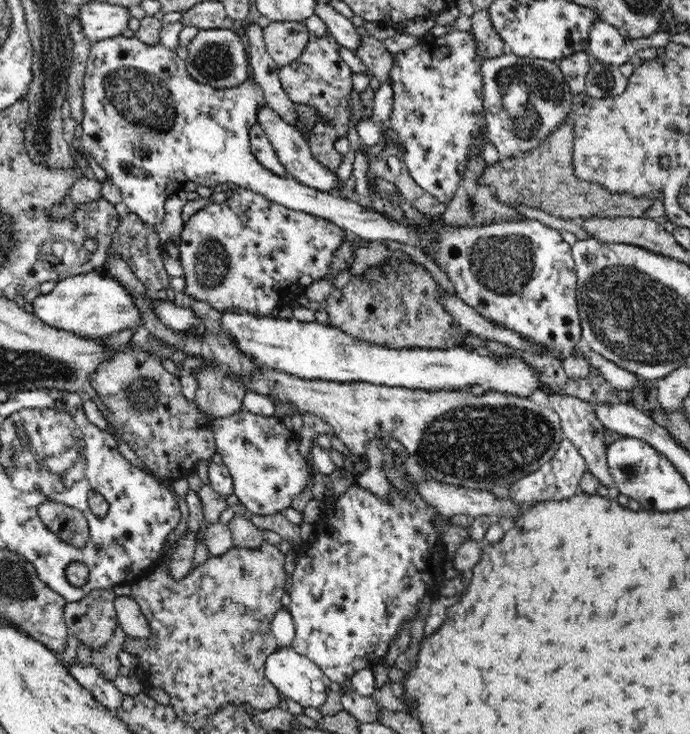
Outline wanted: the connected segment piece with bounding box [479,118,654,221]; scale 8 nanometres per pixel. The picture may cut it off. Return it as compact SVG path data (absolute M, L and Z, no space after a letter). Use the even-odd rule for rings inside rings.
M568 118L540 144L524 152L522 160L501 159L488 166L479 176L480 184L487 184L494 197L506 206L524 205L538 208L562 220L586 220L590 216L618 218L618 216L644 217L654 202L644 197L623 193L610 193L601 184L584 182L574 174L573 165L574 124Z

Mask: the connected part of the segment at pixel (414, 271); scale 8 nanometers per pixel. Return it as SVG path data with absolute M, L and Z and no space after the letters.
M398 251L389 263L381 267L372 267L363 277L363 280L372 284L370 292L355 292L352 290L352 282L349 282L342 289L333 287L329 297L322 302L331 327L339 328L354 339L388 348L446 349L463 345L460 331L464 328L454 321L452 315L440 303L438 282L428 269L415 264L410 255Z

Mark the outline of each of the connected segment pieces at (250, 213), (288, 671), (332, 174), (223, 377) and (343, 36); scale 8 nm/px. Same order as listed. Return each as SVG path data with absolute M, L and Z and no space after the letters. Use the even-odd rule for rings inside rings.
M237 188L233 190L233 195L222 204L209 203L206 207L202 207L200 210L190 216L189 220L185 221L182 232L181 241L179 242L179 255L181 258L182 268L184 269L185 289L184 294L186 297L191 297L193 300L199 300L205 302L215 308L216 310L224 311L228 308L239 308L241 312L250 313L259 316L268 316L270 312L276 309L280 309L282 302L288 298L288 294L296 294L296 292L302 292L306 286L310 286L314 280L322 280L324 276L328 274L330 266L332 266L332 258L334 258L334 252L338 250L338 246L342 244L346 236L346 231L342 230L337 224L330 222L329 220L311 215L307 212L298 210L292 210L284 206L272 202L266 198L257 194L245 190L244 188Z
M291 646L279 647L276 652L268 656L265 662L265 676L284 696L292 698L304 708L312 706L319 709L326 702L328 693L333 687L330 679L324 675L317 664L314 664L314 661L296 652Z
M267 105L262 106L258 110L258 124L262 126L266 137L270 139L272 147L274 147L278 159L280 159L280 163L286 168L289 176L294 177L300 183L310 188L316 188L317 190L332 194L339 194L341 192L345 184L338 183L340 180L336 175L336 171L330 170L324 164L320 163L318 159L314 158L308 141L302 137L302 134L295 127L292 127L281 116L278 116L277 112L271 110Z
M214 361L204 365L195 378L199 386L193 402L205 415L219 419L243 409L246 389L235 383Z
M325 3L316 4L314 13L317 14L327 26L327 30L336 42L352 52L360 46L361 36L356 31L356 26L350 18L344 17L332 6Z

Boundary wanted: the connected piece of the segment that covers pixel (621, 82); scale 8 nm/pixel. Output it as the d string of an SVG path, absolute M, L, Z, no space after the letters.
M593 61L585 80L585 93L594 99L620 96L628 86L618 66Z

